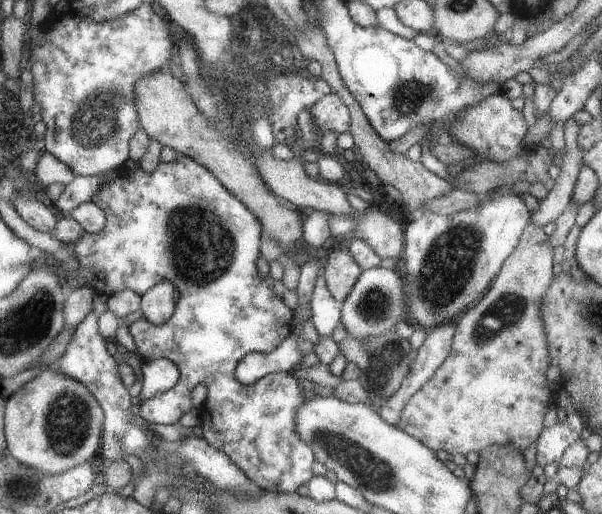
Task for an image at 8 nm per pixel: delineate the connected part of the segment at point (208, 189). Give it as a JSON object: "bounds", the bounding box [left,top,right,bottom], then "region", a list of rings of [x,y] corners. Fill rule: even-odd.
{"bounds":[33,155,314,493],"region":[[[179,155],[173,162],[160,163],[151,173],[141,169],[139,172],[131,172],[131,174],[127,175],[126,172],[121,171],[120,176],[101,187],[99,192],[96,192],[95,196],[92,196],[91,201],[97,204],[97,206],[100,206],[107,213],[108,221],[101,232],[90,233],[84,230],[83,234],[76,241],[73,243],[66,243],[66,247],[80,260],[78,269],[72,275],[68,275],[65,271],[57,267],[58,260],[56,256],[51,253],[41,255],[40,257],[35,256],[36,259],[34,260],[33,268],[38,269],[45,264],[55,267],[56,275],[67,290],[67,296],[83,287],[92,288],[98,295],[105,295],[107,297],[113,296],[125,289],[135,291],[137,294],[143,296],[147,291],[151,291],[153,287],[156,287],[161,281],[173,283],[177,289],[178,300],[173,316],[161,326],[151,324],[145,320],[145,318],[142,318],[131,326],[130,333],[133,335],[145,362],[157,359],[171,360],[171,362],[174,362],[179,367],[181,380],[179,380],[171,390],[142,402],[139,416],[145,421],[155,424],[175,424],[176,422],[180,422],[180,418],[184,413],[194,406],[192,401],[193,389],[199,383],[205,383],[208,386],[208,400],[206,406],[209,407],[209,414],[215,416],[215,424],[203,424],[203,428],[205,428],[204,439],[208,441],[209,444],[220,449],[221,452],[224,452],[229,457],[229,460],[232,461],[234,465],[237,465],[237,468],[240,468],[241,472],[244,472],[244,475],[259,489],[277,491],[280,493],[295,493],[297,486],[306,483],[312,477],[311,464],[313,464],[314,460],[309,445],[301,442],[301,439],[298,438],[293,430],[293,419],[296,410],[306,401],[305,398],[303,398],[303,390],[300,381],[292,378],[291,372],[286,373],[283,371],[273,371],[267,378],[258,378],[254,383],[248,385],[238,383],[234,377],[235,365],[243,356],[252,352],[268,353],[274,348],[277,348],[279,344],[281,344],[281,341],[285,340],[287,335],[290,334],[292,328],[290,324],[291,320],[294,318],[293,310],[287,308],[282,303],[281,298],[272,294],[271,285],[273,279],[269,276],[269,273],[268,282],[266,283],[263,283],[259,274],[257,274],[257,266],[255,264],[257,264],[256,260],[259,258],[259,234],[263,234],[262,230],[259,230],[260,222],[253,216],[252,212],[249,212],[248,209],[241,204],[241,201],[237,200],[236,196],[233,196],[228,189],[224,188],[224,185],[217,180],[217,177],[208,168],[205,168],[205,165],[199,164],[194,158],[187,155]]]}

